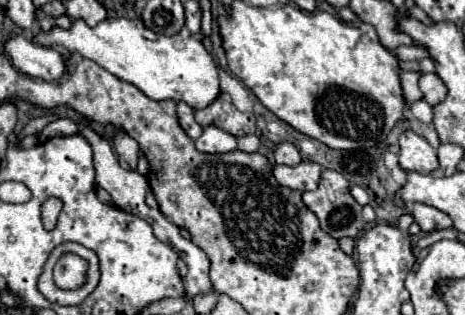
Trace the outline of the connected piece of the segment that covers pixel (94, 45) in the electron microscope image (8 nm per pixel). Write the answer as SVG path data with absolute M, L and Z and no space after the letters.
M105 19L95 27L87 27L83 21L73 21L67 31L39 31L35 43L45 47L65 47L67 51L93 59L117 79L135 85L139 91L155 101L173 99L185 101L193 109L205 109L221 95L219 69L199 37L191 35L189 31L167 37L153 33L143 25L135 25L131 19Z

